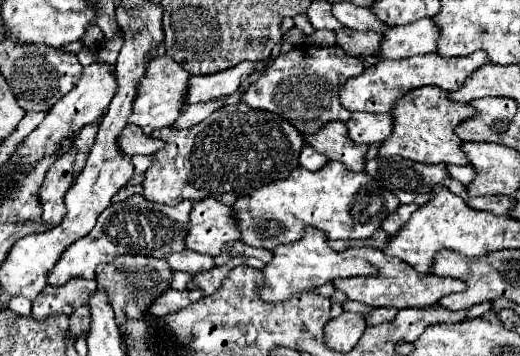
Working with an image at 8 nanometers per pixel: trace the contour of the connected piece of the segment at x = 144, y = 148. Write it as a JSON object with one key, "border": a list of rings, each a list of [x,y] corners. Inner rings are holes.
{"border":[[[125,125],[125,129],[119,135],[119,149],[125,155],[151,155],[157,149],[163,149],[165,143],[161,139],[155,139],[151,135],[145,135],[137,125]]]}

